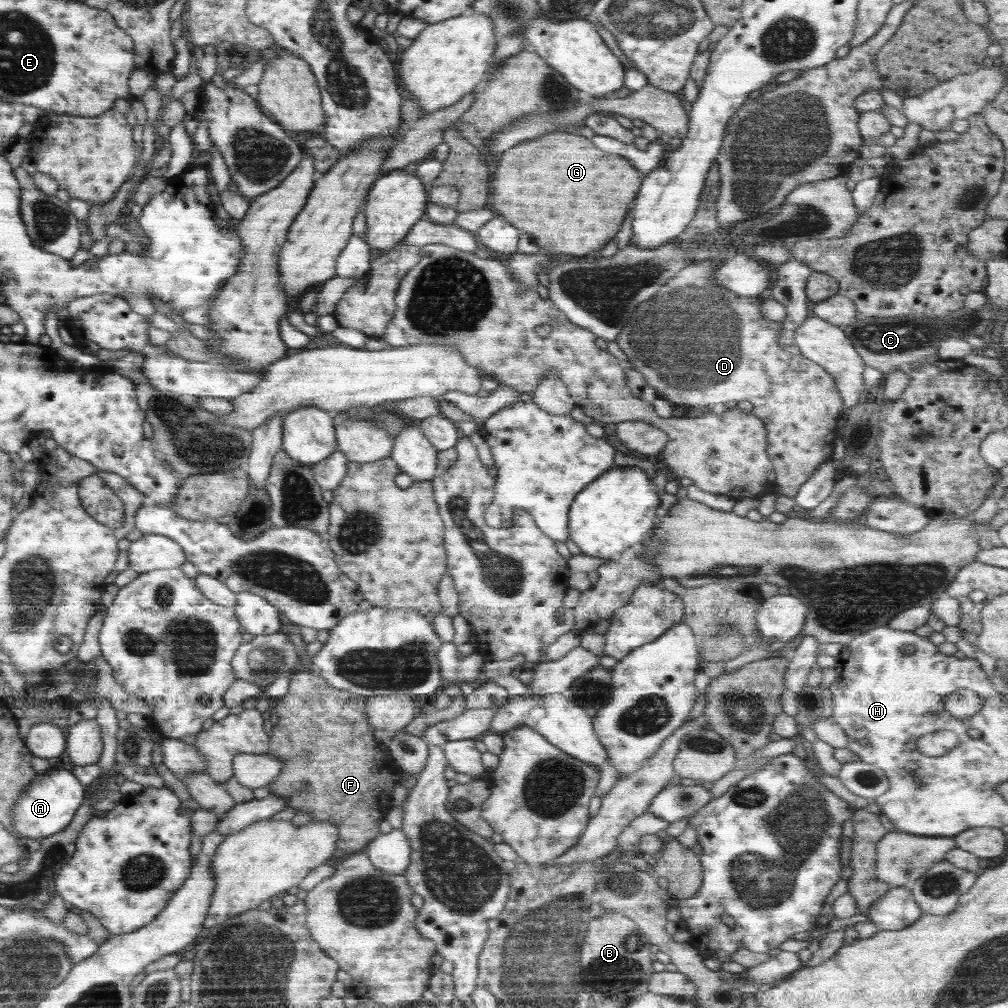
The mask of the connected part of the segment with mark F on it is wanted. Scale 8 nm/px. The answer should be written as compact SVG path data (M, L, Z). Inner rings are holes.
M296 671L289 678L285 696L276 700L279 725L270 733L270 756L284 762L281 773L270 784L272 795L285 800L284 808L309 814L311 822L331 822L339 828L332 859L344 860L365 851L369 841L380 834L379 824L385 820L391 804L395 782L391 775L398 772L395 762L383 744L374 738L366 716L365 697L332 688L317 671Z

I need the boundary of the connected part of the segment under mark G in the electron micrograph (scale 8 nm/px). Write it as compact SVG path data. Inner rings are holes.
M560 131L509 148L498 160L500 164L497 163L492 168L494 175L492 192L489 196L490 208L496 214L502 214L506 222L516 226L518 230L532 234L536 238L536 244L556 254L568 252L584 256L592 250L600 250L606 242L610 242L620 230L628 206L635 200L643 181L643 176L626 158L606 154L594 148L594 144L588 138Z

